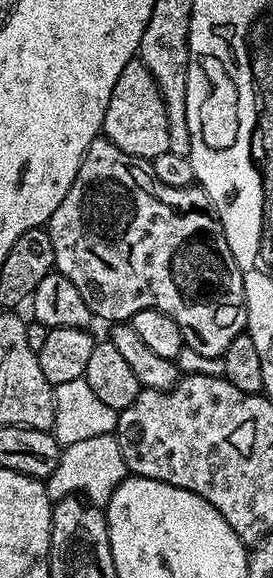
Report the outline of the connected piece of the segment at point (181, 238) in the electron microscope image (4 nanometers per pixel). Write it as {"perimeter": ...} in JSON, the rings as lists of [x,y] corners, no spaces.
{"perimeter":[[[98,138],[87,146],[83,154],[83,162],[75,174],[75,182],[71,182],[71,190],[67,190],[67,198],[55,206],[55,214],[51,214],[47,225],[47,231],[51,238],[51,246],[55,250],[53,259],[56,271],[62,272],[83,294],[83,302],[93,311],[98,321],[109,320],[108,322],[129,322],[133,315],[139,310],[154,308],[171,318],[180,326],[181,333],[185,336],[185,346],[191,350],[198,351],[201,355],[221,357],[231,346],[231,342],[237,336],[242,335],[247,328],[247,306],[245,305],[245,287],[243,286],[243,274],[235,262],[235,254],[231,254],[231,246],[227,246],[227,238],[223,234],[223,226],[219,222],[217,213],[213,210],[213,203],[207,198],[207,194],[199,186],[188,188],[176,188],[175,186],[163,186],[159,178],[155,178],[150,161],[140,160],[137,156],[127,154],[119,150],[109,140]]]}

